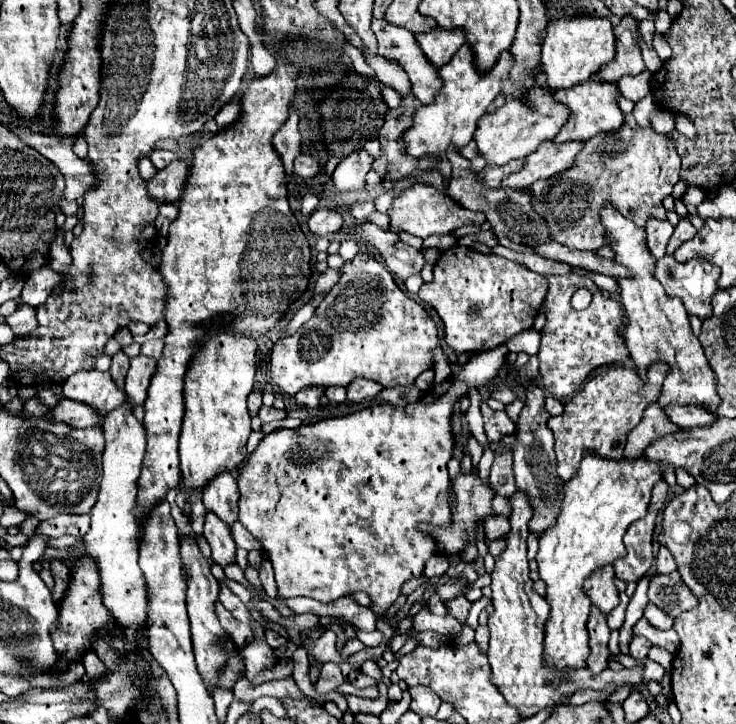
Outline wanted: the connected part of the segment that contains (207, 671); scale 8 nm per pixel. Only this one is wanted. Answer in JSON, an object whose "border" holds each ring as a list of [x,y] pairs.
{"border":[[[189,535],[181,539],[181,557],[183,557],[183,567],[189,571],[187,575],[187,613],[189,613],[189,623],[191,623],[191,639],[193,639],[193,649],[195,649],[195,663],[197,669],[207,685],[207,691],[213,695],[213,691],[219,687],[217,685],[217,673],[221,673],[221,665],[225,665],[225,653],[221,653],[221,637],[227,637],[225,629],[219,625],[217,615],[215,615],[215,601],[217,601],[217,589],[219,583],[211,575],[211,569],[203,555],[199,553],[197,547],[197,537]]]}

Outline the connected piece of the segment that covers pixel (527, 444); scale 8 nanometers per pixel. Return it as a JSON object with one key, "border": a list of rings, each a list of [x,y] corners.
{"border":[[[533,381],[531,387],[525,387],[525,407],[517,419],[517,443],[513,447],[513,471],[515,471],[515,479],[517,479],[517,489],[521,489],[523,493],[529,493],[529,503],[533,509],[533,517],[529,521],[529,531],[543,535],[543,531],[553,525],[557,513],[561,511],[561,493],[563,493],[563,485],[561,479],[557,477],[557,461],[555,461],[555,453],[553,453],[553,433],[547,427],[549,421],[549,413],[543,407],[545,401],[545,393],[543,389],[537,385],[537,381]]]}

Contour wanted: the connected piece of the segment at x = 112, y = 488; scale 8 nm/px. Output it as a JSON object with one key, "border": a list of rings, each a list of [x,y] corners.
{"border":[[[117,407],[109,413],[101,425],[105,435],[103,451],[103,481],[99,489],[99,499],[91,511],[91,529],[83,537],[87,553],[97,561],[101,573],[103,603],[125,627],[125,639],[131,645],[139,645],[143,639],[139,633],[147,629],[147,587],[143,573],[137,565],[137,521],[131,509],[137,503],[137,479],[141,471],[141,461],[145,455],[145,427],[129,407]]]}

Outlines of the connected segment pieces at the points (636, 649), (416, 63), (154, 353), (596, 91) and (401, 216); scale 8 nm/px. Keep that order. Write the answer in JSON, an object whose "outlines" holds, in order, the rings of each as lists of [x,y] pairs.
{"outlines":[[[[633,637],[631,645],[629,645],[629,655],[635,657],[635,659],[643,659],[643,657],[647,657],[649,649],[651,649],[649,639],[645,639],[645,637]]],[[[373,19],[371,29],[379,41],[377,55],[395,61],[405,69],[413,87],[413,95],[417,95],[423,105],[435,101],[443,81],[439,79],[437,69],[421,53],[419,45],[415,43],[415,35],[407,29],[377,19]]],[[[151,339],[151,341],[145,341],[141,345],[141,353],[147,355],[147,357],[153,357],[153,359],[159,359],[162,355],[163,347],[162,339]]],[[[595,79],[583,81],[581,85],[573,85],[569,89],[559,89],[553,93],[553,99],[559,103],[565,103],[569,109],[569,119],[561,127],[561,131],[553,137],[553,143],[565,143],[565,141],[587,141],[595,137],[597,133],[615,131],[623,125],[623,111],[617,107],[619,89],[613,83],[601,83]]],[[[413,185],[413,187],[401,191],[393,199],[387,215],[389,215],[389,231],[393,231],[393,233],[405,231],[405,233],[417,235],[421,239],[425,239],[429,235],[447,235],[463,225],[481,227],[481,223],[485,221],[483,213],[475,213],[475,211],[461,207],[447,193],[443,193],[435,187],[429,187],[429,185]]]]}

